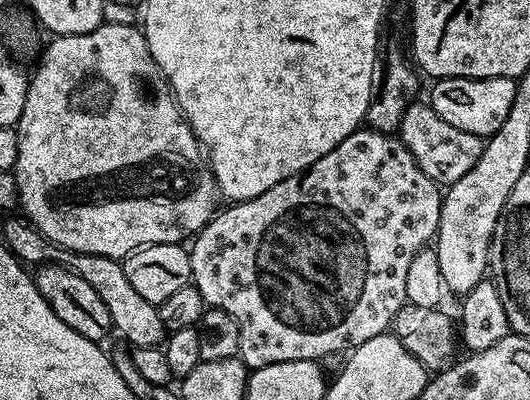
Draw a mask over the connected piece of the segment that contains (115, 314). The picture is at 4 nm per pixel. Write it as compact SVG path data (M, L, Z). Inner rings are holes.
M62 251L59 256L60 263L80 274L83 282L87 282L103 298L103 306L107 306L107 314L111 314L111 322L116 335L126 340L126 345L133 348L151 346L156 348L164 345L167 339L167 330L163 326L163 318L159 318L158 305L147 302L147 298L135 291L135 286L127 282L125 266L121 260L112 260L99 254L83 254L82 252Z

